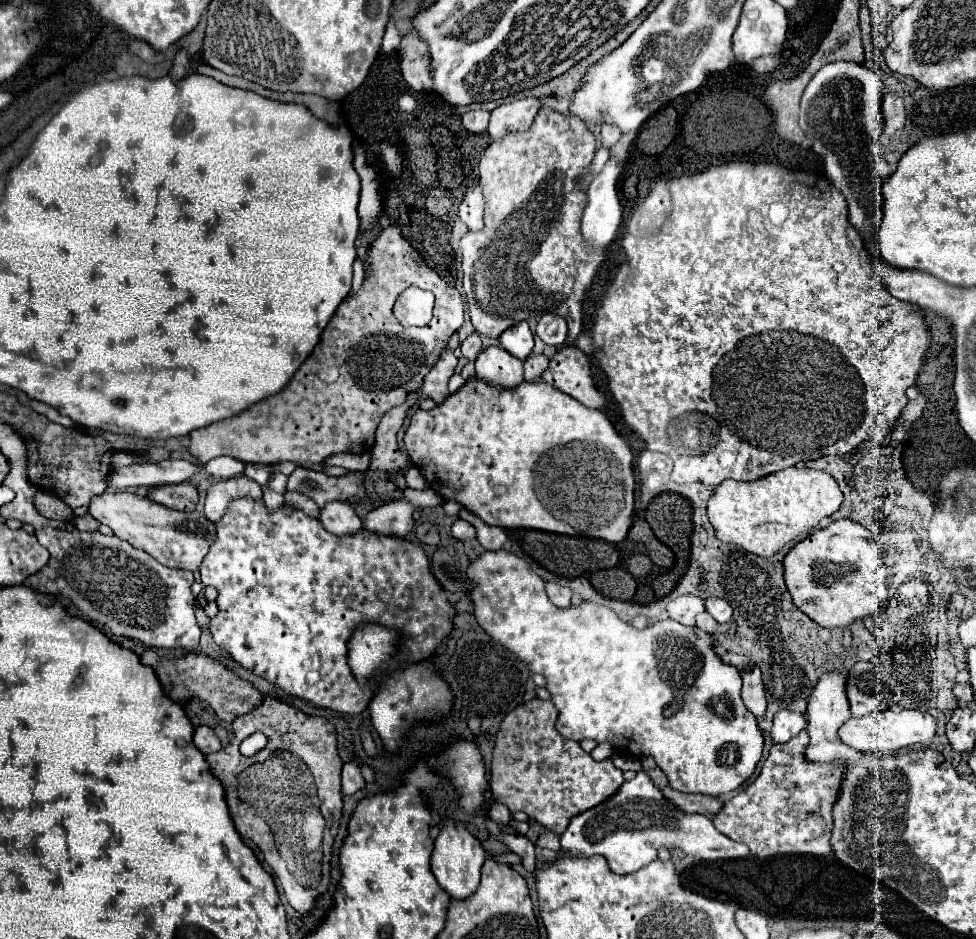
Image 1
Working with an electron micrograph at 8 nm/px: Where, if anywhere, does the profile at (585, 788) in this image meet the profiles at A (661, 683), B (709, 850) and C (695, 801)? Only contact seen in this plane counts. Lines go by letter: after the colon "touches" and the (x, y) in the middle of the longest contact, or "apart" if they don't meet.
A: touches (557, 718)
B: touches (592, 807)
C: apart

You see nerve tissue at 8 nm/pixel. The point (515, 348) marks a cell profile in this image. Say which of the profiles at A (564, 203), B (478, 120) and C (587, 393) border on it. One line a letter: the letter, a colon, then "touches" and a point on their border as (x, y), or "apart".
A: touches (511, 327)
B: apart
C: apart

